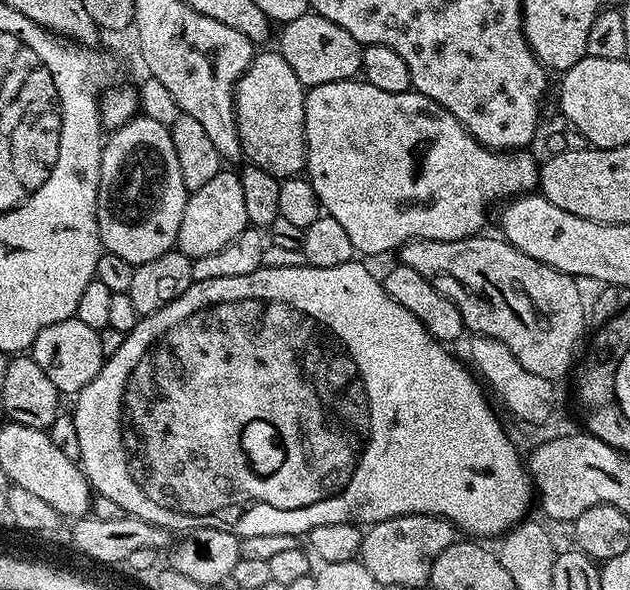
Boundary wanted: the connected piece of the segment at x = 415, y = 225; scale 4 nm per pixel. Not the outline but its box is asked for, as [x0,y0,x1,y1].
[304,78,540,255]

